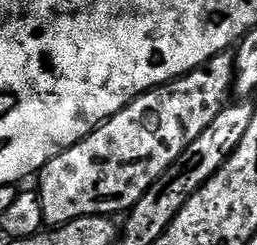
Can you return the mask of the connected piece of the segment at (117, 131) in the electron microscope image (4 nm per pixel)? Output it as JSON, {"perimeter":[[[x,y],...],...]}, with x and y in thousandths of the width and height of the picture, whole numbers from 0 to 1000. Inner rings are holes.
{"perimeter":[[[848,220],[712,318],[642,335],[634,351],[553,384],[525,416],[502,416],[401,514],[377,514],[339,563],[222,629],[140,727],[140,788],[171,865],[175,918],[195,931],[245,922],[327,882],[486,878],[537,829],[545,800],[560,800],[560,784],[576,784],[576,767],[591,767],[591,751],[607,751],[638,702],[654,702],[716,604],[732,604],[732,588],[747,588],[747,571],[763,571],[763,555],[778,555],[778,539],[794,539],[794,522],[840,490],[868,433],[883,429],[891,400],[879,396],[899,396],[907,359],[911,220]]]}

